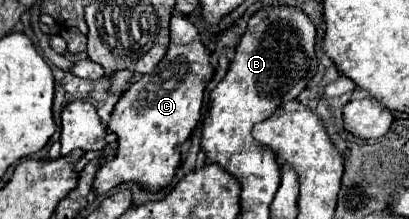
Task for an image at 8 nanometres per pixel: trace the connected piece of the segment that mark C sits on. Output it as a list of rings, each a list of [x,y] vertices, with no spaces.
[[[172,16],[170,46],[162,60],[164,62],[160,62],[150,74],[132,82],[114,106],[108,130],[118,136],[118,150],[116,158],[102,164],[96,172],[92,184],[96,194],[106,194],[124,182],[136,182],[148,192],[158,192],[176,176],[182,144],[200,120],[204,88],[214,70],[210,66],[210,56],[200,42],[198,30],[186,16]]]

